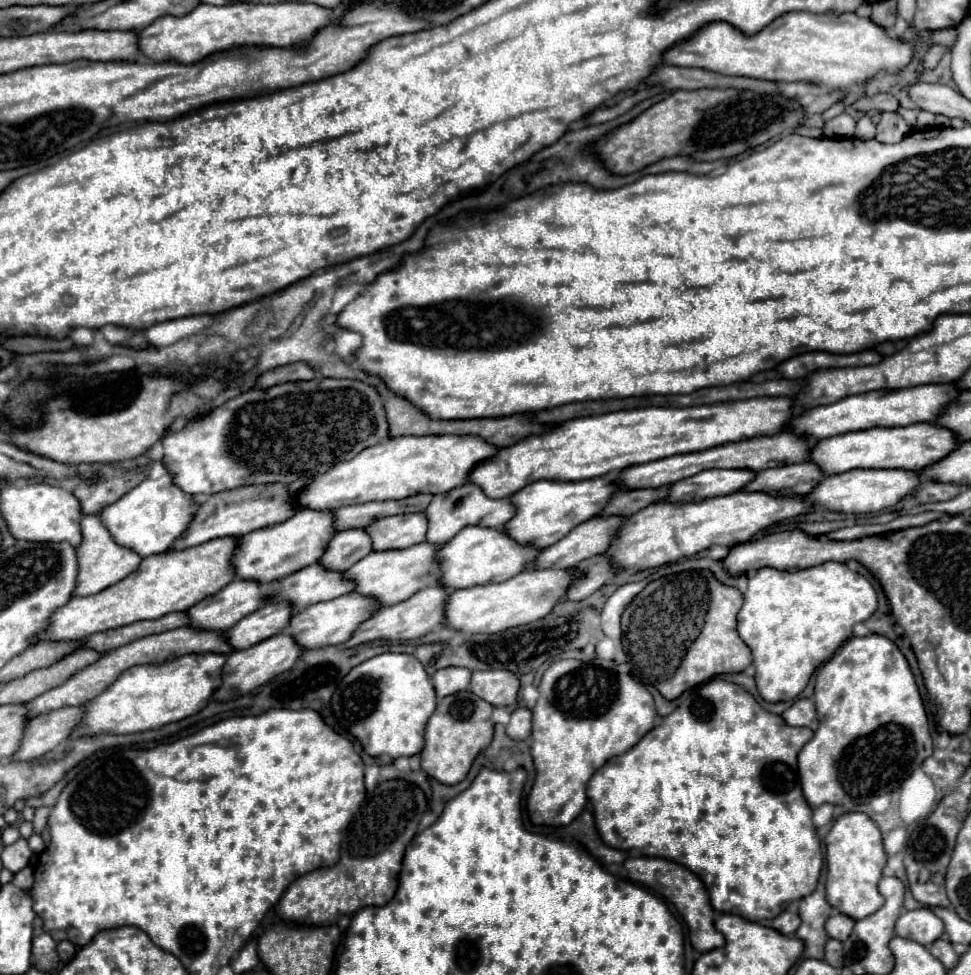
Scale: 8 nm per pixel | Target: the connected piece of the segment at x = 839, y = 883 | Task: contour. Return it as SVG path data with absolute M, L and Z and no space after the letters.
M862 812L842 814L826 836L826 900L840 914L854 920L862 920L874 914L884 898L878 892L878 880L882 878L882 868L886 866L886 854L882 846L882 834L878 826Z

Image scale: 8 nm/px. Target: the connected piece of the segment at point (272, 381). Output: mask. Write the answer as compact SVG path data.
M294 362L262 374L258 378L258 384L260 388L270 388L282 382L296 382L296 380L310 380L310 378L312 378L312 368L306 362Z

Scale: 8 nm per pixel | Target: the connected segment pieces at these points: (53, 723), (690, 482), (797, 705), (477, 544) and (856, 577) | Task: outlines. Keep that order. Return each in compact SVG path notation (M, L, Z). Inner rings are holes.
M66 706L32 718L26 726L20 750L14 760L34 760L68 740L74 728L84 720L84 706Z
M746 468L728 470L702 470L692 478L684 478L670 486L668 502L696 502L710 496L732 494L746 488L756 478L756 472Z
M808 698L796 700L796 702L782 714L782 718L784 718L786 724L790 724L790 726L806 726L806 728L810 728L810 730L816 730L816 726L818 726L814 702L808 700Z
M468 526L438 550L438 562L442 568L440 584L452 590L458 590L458 588L470 588L476 584L504 582L524 572L540 556L540 552L542 550L532 544L516 542L512 536L508 536L506 530Z
M824 562L820 566L796 572L760 568L742 576L746 576L748 580L746 590L741 592L744 602L738 612L738 634L752 650L756 688L766 702L788 702L798 698L806 688L812 672L822 662L826 662L842 642L852 636L854 624L868 620L876 612L876 590L872 588L872 584L842 562Z

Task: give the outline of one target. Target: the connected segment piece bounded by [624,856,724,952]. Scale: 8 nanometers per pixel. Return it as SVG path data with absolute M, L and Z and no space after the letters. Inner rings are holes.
M646 856L628 858L624 862L624 868L632 882L636 882L644 888L658 888L658 892L664 890L664 900L672 902L676 906L676 910L680 912L680 916L686 920L688 930L690 930L690 942L698 952L708 952L708 950L714 950L724 944L724 936L714 928L714 910L708 900L708 890L694 872L690 872L688 868L684 868L672 860L662 862L658 858L646 858Z

